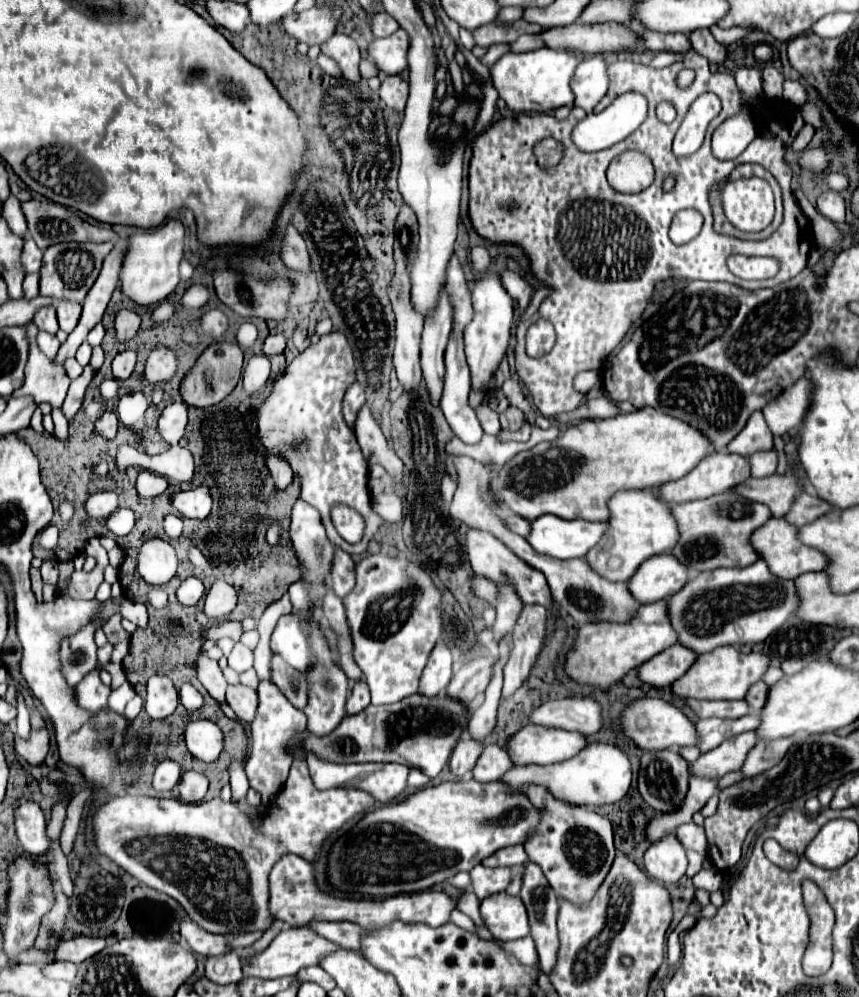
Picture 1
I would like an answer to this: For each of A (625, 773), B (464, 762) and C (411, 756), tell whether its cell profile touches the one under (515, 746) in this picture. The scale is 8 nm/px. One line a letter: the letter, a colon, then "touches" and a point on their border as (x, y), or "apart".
A: touches (554, 762)
B: apart
C: apart

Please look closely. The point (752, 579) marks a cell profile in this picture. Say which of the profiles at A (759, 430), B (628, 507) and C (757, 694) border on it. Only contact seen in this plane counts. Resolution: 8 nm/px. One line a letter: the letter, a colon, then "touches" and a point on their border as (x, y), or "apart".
A: apart
B: apart
C: apart

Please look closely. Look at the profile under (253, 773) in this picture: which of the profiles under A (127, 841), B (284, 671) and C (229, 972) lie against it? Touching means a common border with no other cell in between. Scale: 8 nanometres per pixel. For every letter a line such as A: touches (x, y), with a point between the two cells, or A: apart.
A: touches (283, 783)
B: touches (284, 696)
C: apart

